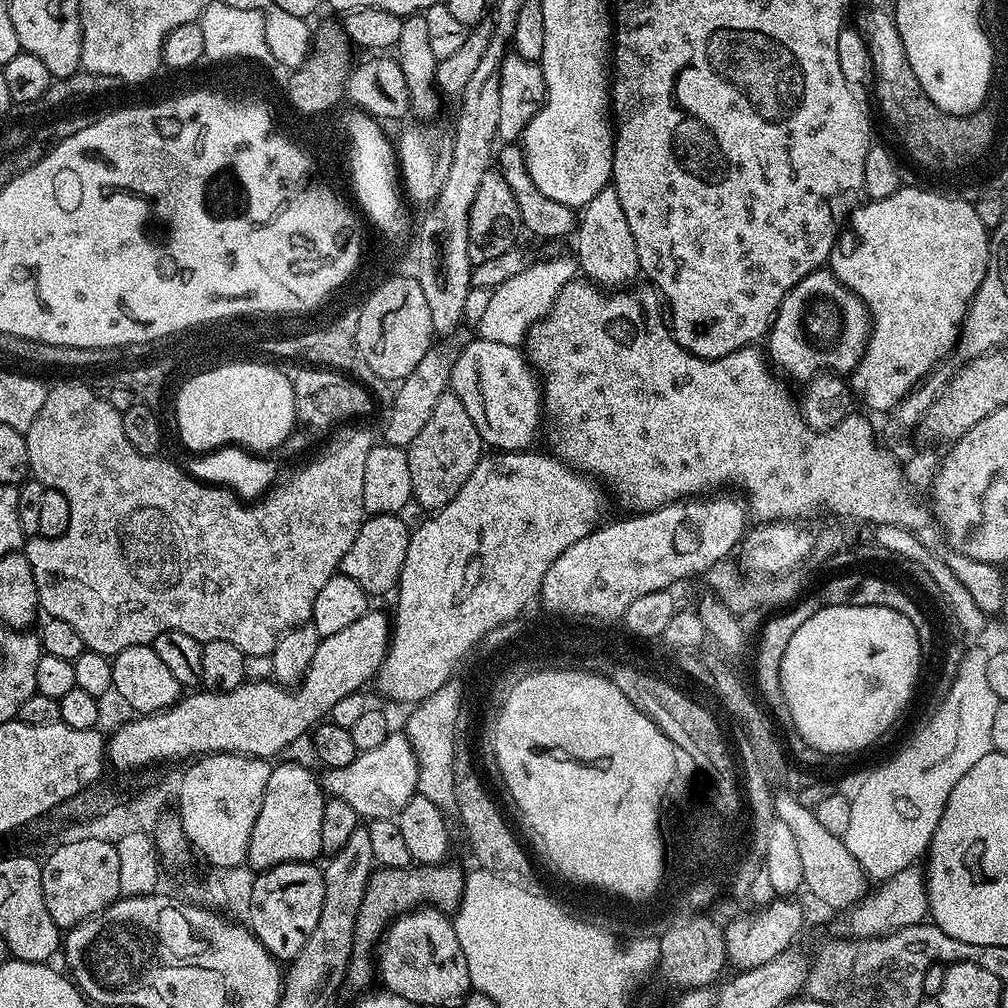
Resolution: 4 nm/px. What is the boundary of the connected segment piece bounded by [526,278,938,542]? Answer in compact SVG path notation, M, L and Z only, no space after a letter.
M577 278L561 290L552 309L534 325L526 337L526 355L528 363L536 369L542 381L542 408L552 419L552 448L559 459L570 468L583 472L597 481L608 483L607 491L616 495L616 500L629 513L639 514L653 512L676 500L699 498L713 490L724 490L727 484L733 484L742 493L746 501L747 511L756 522L769 520L796 520L804 518L807 512L816 512L819 508L829 508L840 516L853 516L856 520L869 520L872 526L878 524L893 524L902 526L915 533L925 542L932 542L938 536L938 528L934 523L932 509L927 503L919 500L917 493L906 483L901 461L888 448L876 444L876 432L872 424L864 416L849 414L842 418L832 428L817 430L806 423L801 409L792 401L790 393L784 389L779 375L772 376L773 369L759 347L749 346L734 354L726 354L717 360L703 360L686 349L672 337L672 330L665 313L662 311L662 301L655 288L643 286L631 290L605 290L592 283L587 278Z

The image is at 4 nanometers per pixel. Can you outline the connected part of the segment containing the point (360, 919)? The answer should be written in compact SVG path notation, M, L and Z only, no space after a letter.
M441 862L438 864L421 864L410 868L377 867L368 879L362 904L356 918L356 929L353 934L352 957L348 962L346 977L349 985L364 990L374 980L374 949L379 945L380 937L390 921L413 908L431 906L442 912L455 913L460 906L464 893L465 869L456 864Z

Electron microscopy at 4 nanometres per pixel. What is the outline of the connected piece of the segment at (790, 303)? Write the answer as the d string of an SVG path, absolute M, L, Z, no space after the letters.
M817 270L806 274L806 278L802 278L780 303L766 337L766 352L771 363L777 369L781 368L781 373L789 372L801 382L807 382L817 372L825 370L851 374L866 350L871 331L872 321L858 294L846 287L831 270Z

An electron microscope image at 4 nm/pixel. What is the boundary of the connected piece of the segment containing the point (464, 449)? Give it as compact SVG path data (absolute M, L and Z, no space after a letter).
M447 390L435 403L426 426L406 451L410 462L413 501L427 510L439 510L449 504L462 486L466 486L466 478L474 474L474 466L478 466L481 456L485 455L486 442L478 434L478 426L474 426L466 406L462 406L462 398Z

